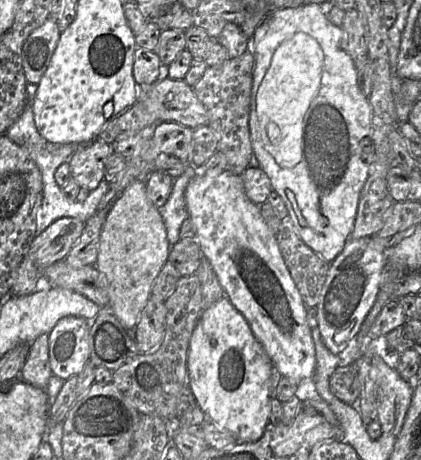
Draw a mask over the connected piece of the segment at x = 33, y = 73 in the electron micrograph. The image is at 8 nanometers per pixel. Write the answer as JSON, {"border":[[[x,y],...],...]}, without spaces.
{"border":[[[48,18],[33,30],[22,47],[22,67],[26,81],[38,84],[45,73],[60,38],[56,21]]]}

